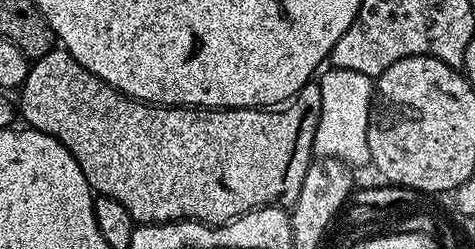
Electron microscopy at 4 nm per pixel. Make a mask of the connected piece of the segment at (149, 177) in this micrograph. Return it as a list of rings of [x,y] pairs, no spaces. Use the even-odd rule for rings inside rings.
[[[54,49],[35,60],[18,91],[19,118],[25,119],[31,130],[53,135],[78,161],[78,169],[82,169],[93,192],[114,197],[118,205],[126,205],[130,217],[140,225],[177,221],[223,225],[259,207],[291,208],[298,193],[302,193],[306,169],[314,158],[314,133],[321,113],[322,89],[316,81],[307,83],[287,105],[275,109],[209,109],[142,103],[78,65],[76,58],[63,49]]]

